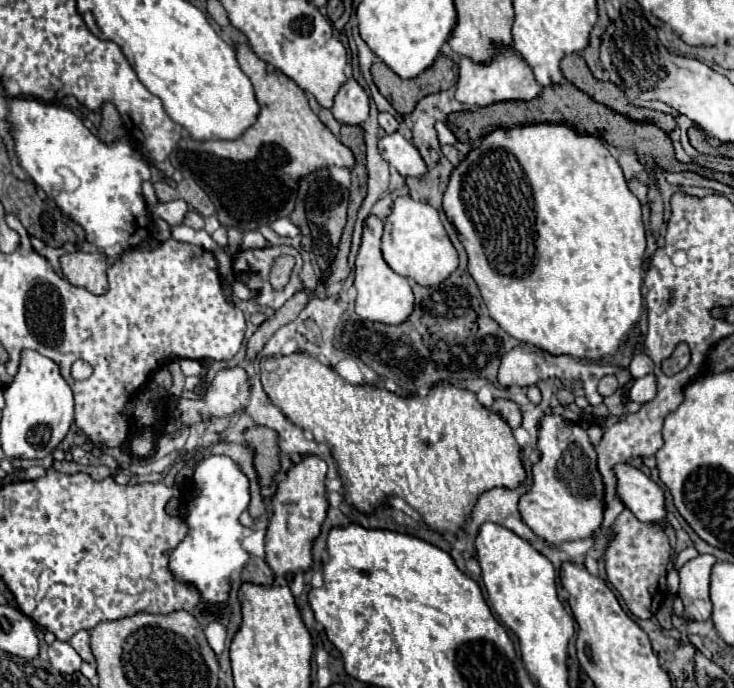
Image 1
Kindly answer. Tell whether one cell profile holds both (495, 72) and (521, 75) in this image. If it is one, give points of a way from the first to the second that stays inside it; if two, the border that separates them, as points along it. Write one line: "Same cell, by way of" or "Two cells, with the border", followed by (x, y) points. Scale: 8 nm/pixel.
Same cell, by way of (506, 79)

